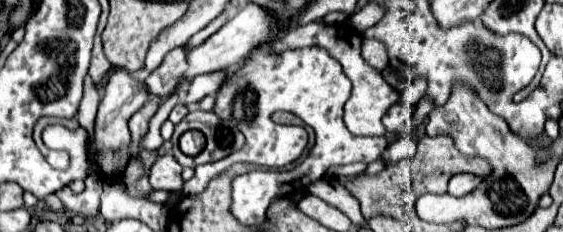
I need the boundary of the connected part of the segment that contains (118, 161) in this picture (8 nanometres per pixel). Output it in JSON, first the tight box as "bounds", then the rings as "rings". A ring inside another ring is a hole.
{"bounds":[93,69,149,171],"rings":[[[117,69],[117,71],[111,73],[103,93],[105,95],[101,97],[99,113],[97,113],[97,119],[95,119],[95,141],[93,141],[93,145],[95,145],[97,155],[103,155],[103,157],[95,157],[101,163],[101,169],[111,171],[111,169],[123,167],[125,161],[127,161],[127,145],[131,141],[127,121],[137,109],[141,109],[145,105],[145,101],[149,99],[149,91],[143,85],[143,81],[133,77],[131,71]]]}

